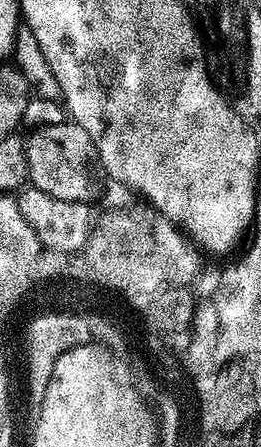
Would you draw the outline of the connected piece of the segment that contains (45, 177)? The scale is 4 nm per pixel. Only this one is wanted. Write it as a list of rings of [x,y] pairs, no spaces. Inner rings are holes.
[[[66,119],[56,125],[45,125],[30,130],[25,140],[27,142],[27,175],[34,188],[45,191],[45,195],[53,195],[53,199],[65,199],[69,203],[85,203],[88,206],[102,195],[105,177],[99,167],[99,156],[93,147],[93,139],[89,139],[85,127]]]

